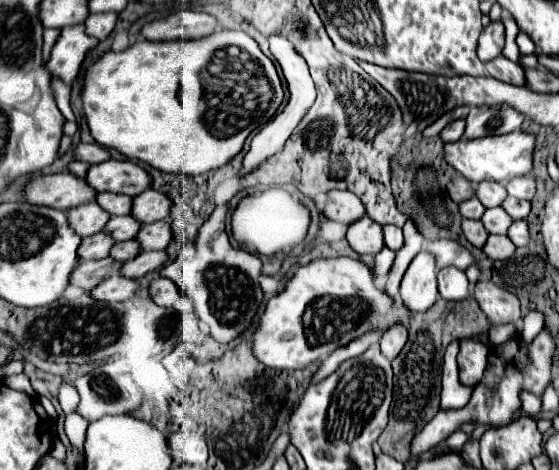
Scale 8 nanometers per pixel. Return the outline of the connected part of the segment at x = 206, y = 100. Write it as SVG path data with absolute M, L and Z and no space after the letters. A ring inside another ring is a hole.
M215 31L203 39L181 41L143 39L121 53L109 51L91 65L83 89L85 117L101 147L117 149L161 171L191 177L227 165L243 149L249 133L275 115L281 101L283 87L275 63L245 31ZM235 49L249 51L263 67L273 85L269 101L251 95L241 75L245 69L235 65Z

